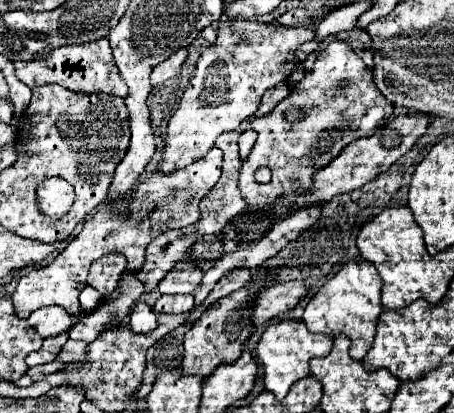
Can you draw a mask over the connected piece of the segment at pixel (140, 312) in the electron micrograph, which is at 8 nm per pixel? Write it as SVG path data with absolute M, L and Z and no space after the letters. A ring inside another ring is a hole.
M138 301L130 313L130 329L134 333L150 333L156 329L156 315L152 307L144 301Z

